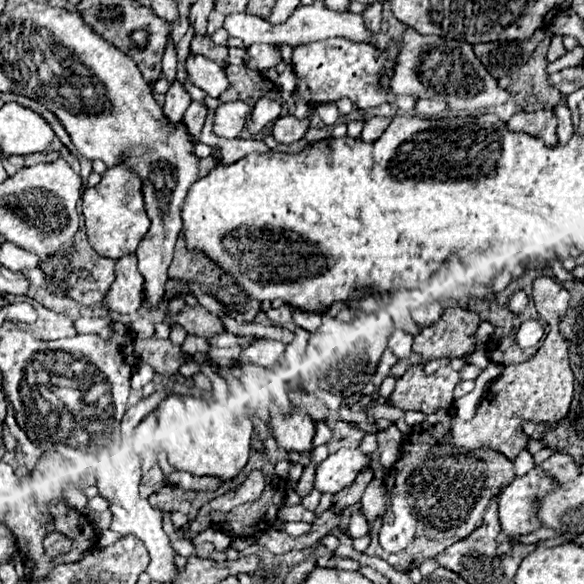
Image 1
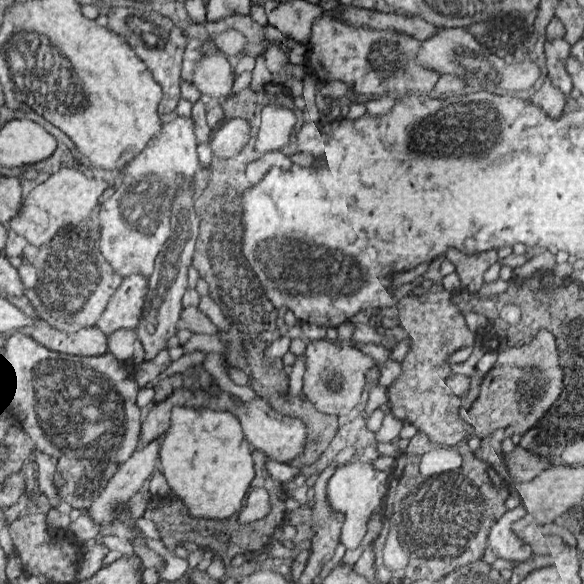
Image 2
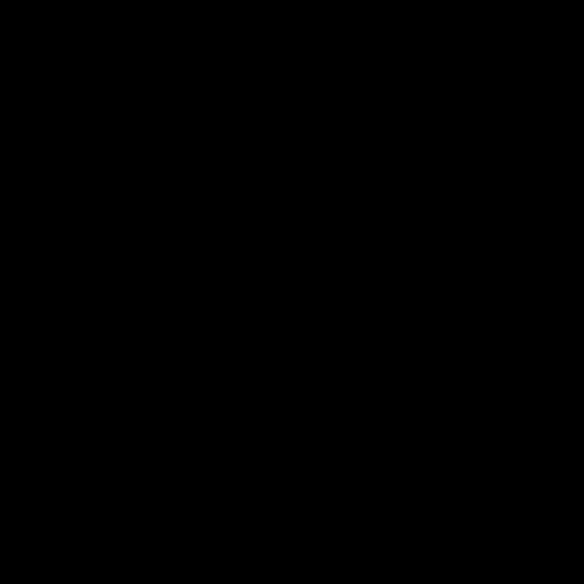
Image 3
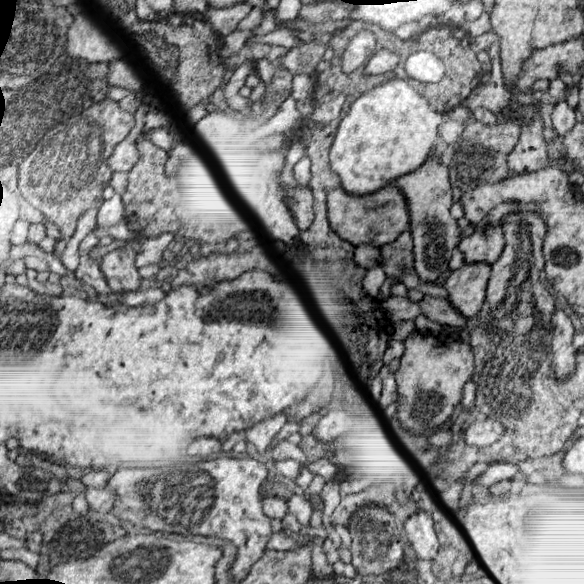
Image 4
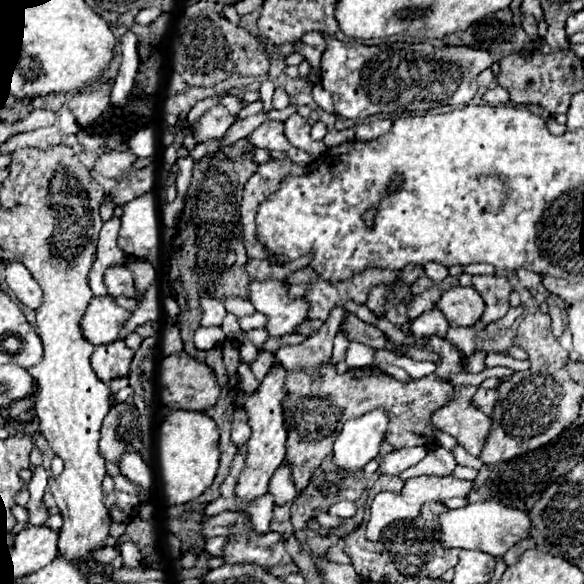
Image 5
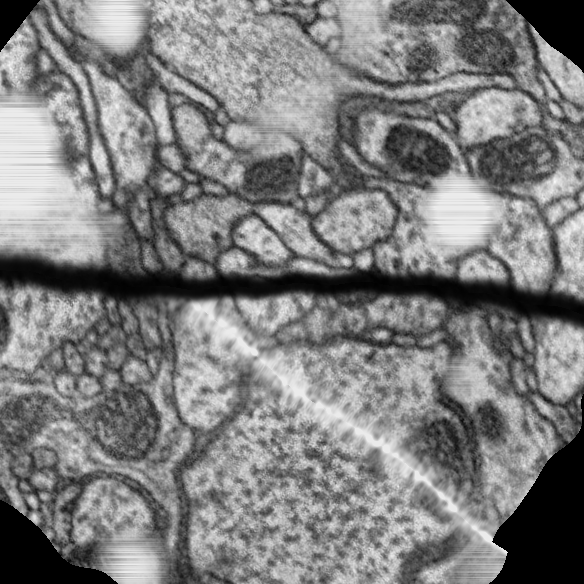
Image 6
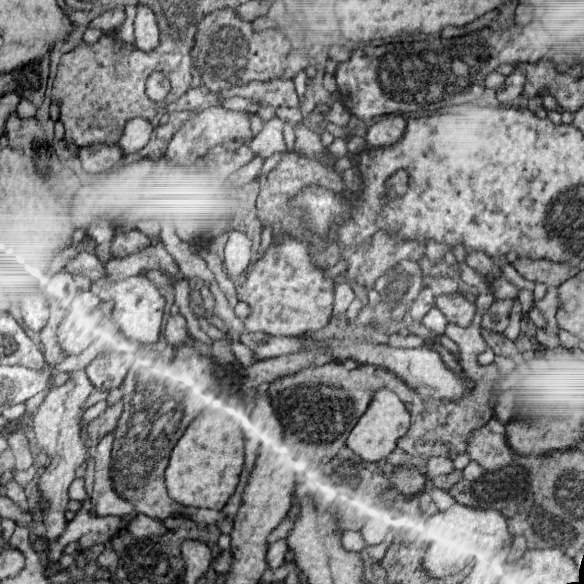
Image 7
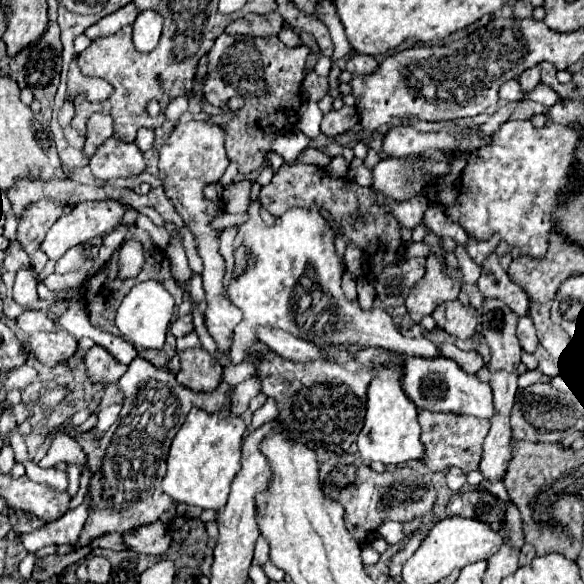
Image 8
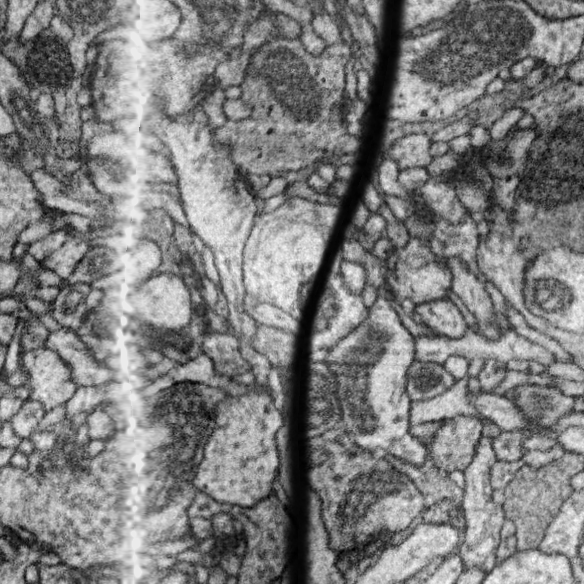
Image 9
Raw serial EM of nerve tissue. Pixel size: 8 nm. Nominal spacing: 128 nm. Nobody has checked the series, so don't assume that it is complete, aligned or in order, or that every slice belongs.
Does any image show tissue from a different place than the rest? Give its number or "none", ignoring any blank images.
6

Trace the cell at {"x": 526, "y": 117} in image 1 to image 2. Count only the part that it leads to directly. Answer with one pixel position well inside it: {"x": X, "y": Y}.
{"x": 549, "y": 98}

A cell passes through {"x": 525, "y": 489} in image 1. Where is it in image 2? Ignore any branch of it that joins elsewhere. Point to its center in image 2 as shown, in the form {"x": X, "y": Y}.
{"x": 505, "y": 545}

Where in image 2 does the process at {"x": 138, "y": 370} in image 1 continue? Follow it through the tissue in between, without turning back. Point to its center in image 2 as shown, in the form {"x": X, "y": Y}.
{"x": 147, "y": 394}

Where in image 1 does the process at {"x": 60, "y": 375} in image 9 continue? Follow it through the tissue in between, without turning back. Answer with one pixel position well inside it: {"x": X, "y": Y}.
{"x": 125, "y": 296}

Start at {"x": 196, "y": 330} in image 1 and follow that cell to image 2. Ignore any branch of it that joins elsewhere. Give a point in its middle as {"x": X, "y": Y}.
{"x": 192, "y": 317}

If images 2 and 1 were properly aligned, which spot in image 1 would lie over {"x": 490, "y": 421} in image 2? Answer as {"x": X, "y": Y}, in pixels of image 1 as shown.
{"x": 505, "y": 431}

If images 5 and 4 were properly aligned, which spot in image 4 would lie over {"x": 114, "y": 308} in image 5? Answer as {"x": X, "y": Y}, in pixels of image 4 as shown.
{"x": 470, "y": 291}

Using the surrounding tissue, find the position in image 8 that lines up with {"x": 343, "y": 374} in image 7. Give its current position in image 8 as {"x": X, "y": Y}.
{"x": 350, "y": 378}

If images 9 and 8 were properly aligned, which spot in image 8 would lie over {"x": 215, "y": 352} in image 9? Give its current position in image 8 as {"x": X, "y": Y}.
{"x": 182, "y": 355}

